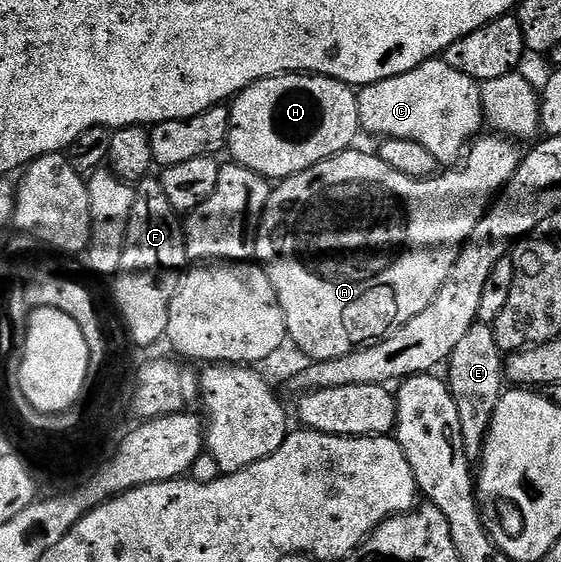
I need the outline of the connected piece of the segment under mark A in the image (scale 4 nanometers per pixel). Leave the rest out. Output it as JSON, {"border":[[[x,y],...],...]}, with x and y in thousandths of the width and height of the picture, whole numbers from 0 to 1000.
{"border":[[[856,242],[847,247],[831,276],[832,297],[827,302],[804,299],[795,306],[777,308],[766,317],[731,317],[701,299],[693,299],[693,292],[681,288],[667,272],[645,274],[640,263],[627,263],[565,290],[544,306],[524,310],[520,317],[503,319],[485,336],[483,354],[472,370],[469,390],[462,400],[455,459],[460,472],[476,482],[480,498],[494,520],[494,534],[501,541],[508,562],[513,603],[520,610],[526,607],[533,614],[535,626],[549,630],[549,639],[565,644],[594,641],[601,633],[615,633],[643,616],[658,616],[661,610],[676,607],[677,601],[690,600],[711,580],[720,580],[729,569],[736,569],[736,562],[743,562],[743,555],[765,548],[772,527],[779,527],[786,505],[793,505],[807,470],[816,463],[825,432],[832,429],[832,422],[843,413],[843,406],[850,406],[850,399],[868,377],[868,368],[875,365],[879,354],[895,340],[925,297],[929,267],[925,274],[923,263],[918,262],[923,258],[909,246],[873,244]]]}

